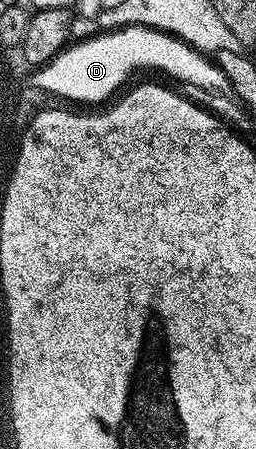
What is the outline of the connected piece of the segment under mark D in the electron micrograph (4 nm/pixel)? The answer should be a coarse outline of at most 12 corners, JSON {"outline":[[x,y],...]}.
{"outline":[[129,26],[67,47],[31,80],[110,98],[134,70],[233,97],[217,63]]}

